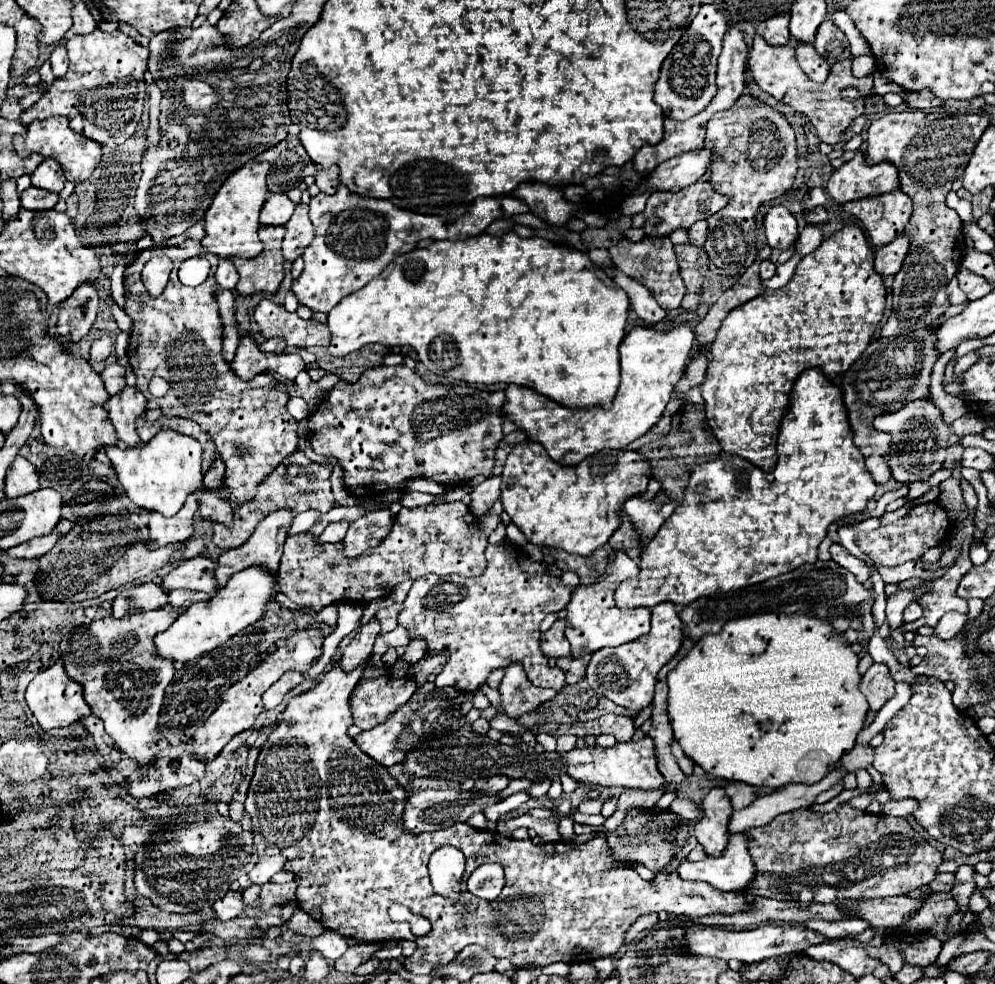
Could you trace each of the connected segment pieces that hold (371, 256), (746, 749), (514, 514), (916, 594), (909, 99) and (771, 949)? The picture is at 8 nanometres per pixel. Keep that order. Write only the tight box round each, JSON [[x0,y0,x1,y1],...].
[[293,184,529,312],[667,614,867,788],[501,440,651,556],[887,580,931,630],[903,90,941,110],[681,924,827,964]]

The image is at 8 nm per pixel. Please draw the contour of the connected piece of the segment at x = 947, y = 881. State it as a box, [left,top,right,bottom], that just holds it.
[927,874,955,892]

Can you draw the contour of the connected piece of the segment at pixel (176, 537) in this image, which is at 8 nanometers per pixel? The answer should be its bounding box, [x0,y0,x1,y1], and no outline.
[149,493,201,546]

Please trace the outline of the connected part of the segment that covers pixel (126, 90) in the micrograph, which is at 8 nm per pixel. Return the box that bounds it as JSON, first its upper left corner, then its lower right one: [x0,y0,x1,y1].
[19,28,149,148]

